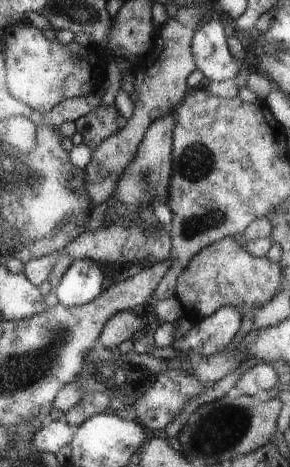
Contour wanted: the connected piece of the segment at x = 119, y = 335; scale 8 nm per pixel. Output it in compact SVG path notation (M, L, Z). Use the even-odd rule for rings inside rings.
M123 310L107 322L99 339L107 349L116 348L120 342L130 339L136 332L143 332L145 326L138 315Z

